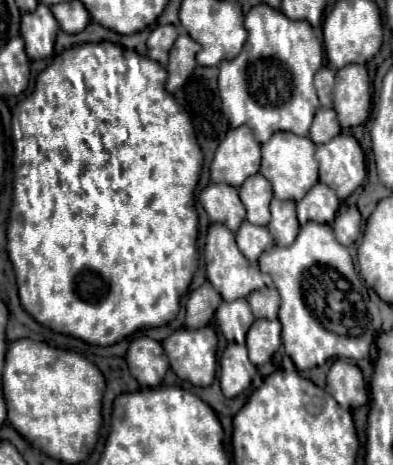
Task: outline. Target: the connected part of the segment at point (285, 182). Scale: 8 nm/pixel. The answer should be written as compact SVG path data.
M278 131L262 145L262 167L260 173L270 179L270 185L274 187L274 195L278 199L290 199L298 201L314 183L318 183L318 161L314 157L316 145L312 143L310 137L300 137L294 133Z

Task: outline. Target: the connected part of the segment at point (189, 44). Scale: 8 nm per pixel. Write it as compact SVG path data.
M182 33L172 51L170 51L170 63L166 67L168 71L168 83L166 83L166 89L168 93L174 93L178 87L182 87L186 83L186 79L190 77L190 73L194 71L196 67L196 53L200 51L200 45L190 39L190 35Z

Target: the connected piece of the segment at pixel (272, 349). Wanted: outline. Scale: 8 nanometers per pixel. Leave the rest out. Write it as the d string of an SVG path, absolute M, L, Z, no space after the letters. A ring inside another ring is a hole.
M256 319L246 337L248 355L254 365L264 365L280 347L280 321Z

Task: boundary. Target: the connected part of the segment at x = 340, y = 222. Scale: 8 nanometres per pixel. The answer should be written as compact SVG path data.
M344 207L334 221L334 235L342 245L352 245L360 237L360 213L356 207Z

